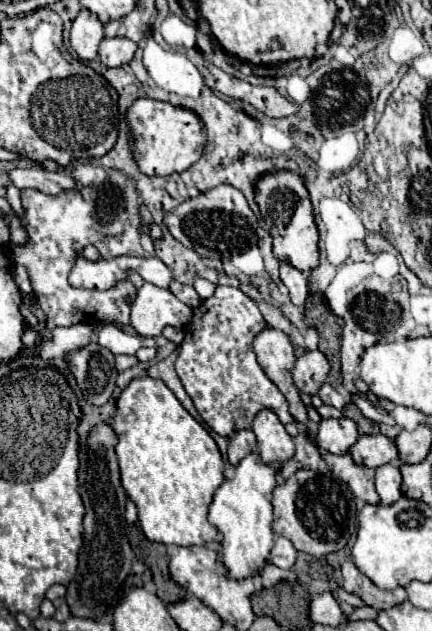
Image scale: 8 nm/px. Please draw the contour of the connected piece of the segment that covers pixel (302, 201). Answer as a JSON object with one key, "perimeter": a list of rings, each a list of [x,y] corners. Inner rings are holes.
{"perimeter":[[[276,170],[264,174],[256,182],[254,200],[258,202],[264,222],[274,238],[274,256],[302,272],[316,268],[320,264],[318,228],[314,222],[314,210],[310,204],[310,194],[306,190],[304,178],[292,170]]]}

